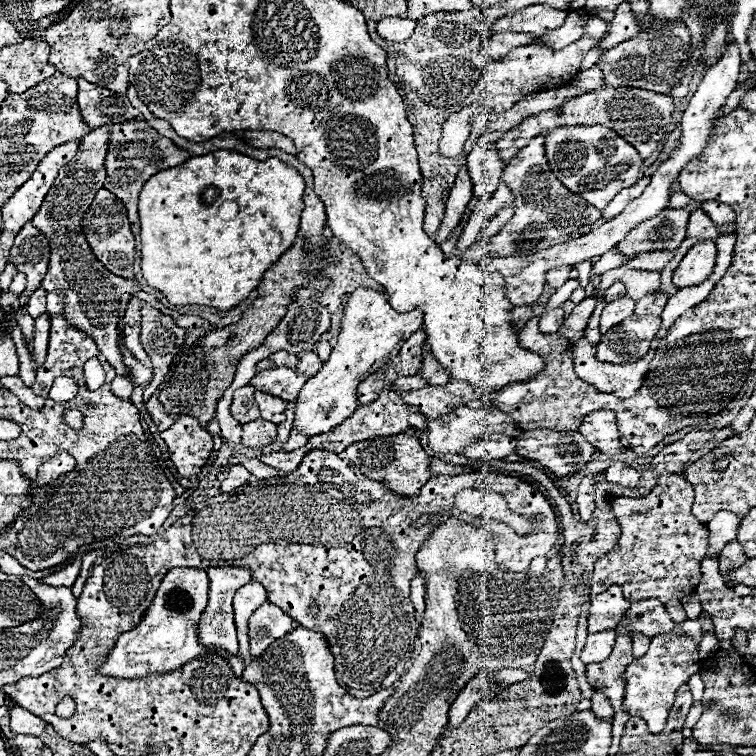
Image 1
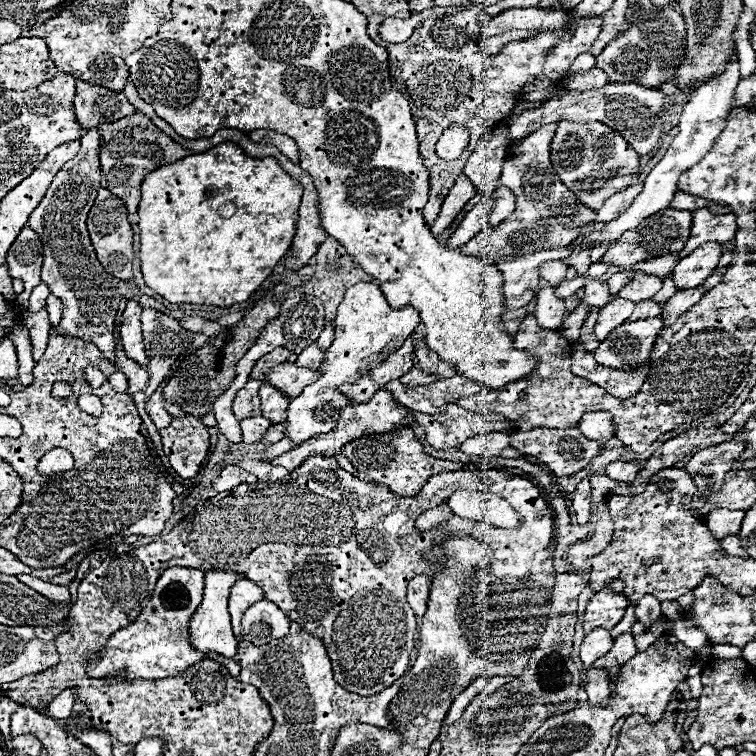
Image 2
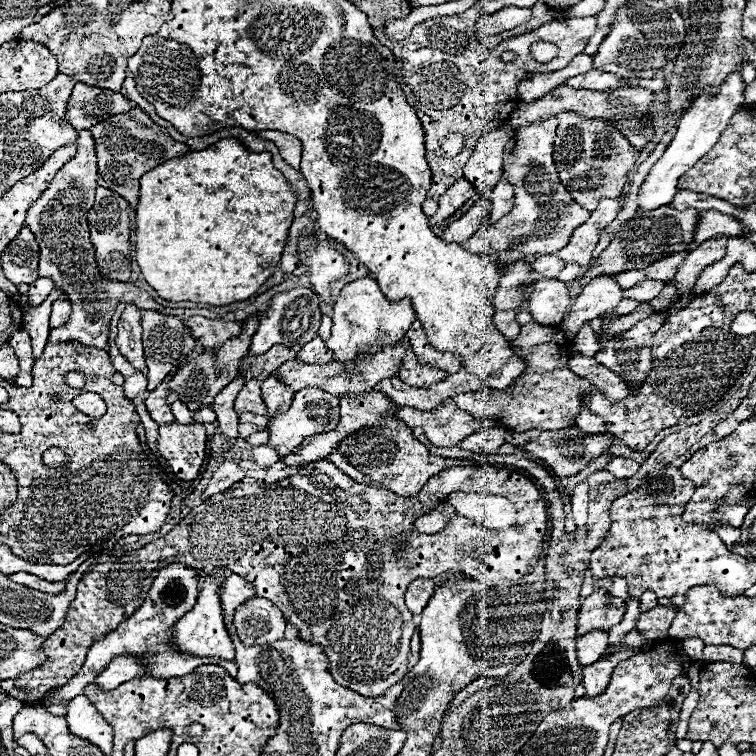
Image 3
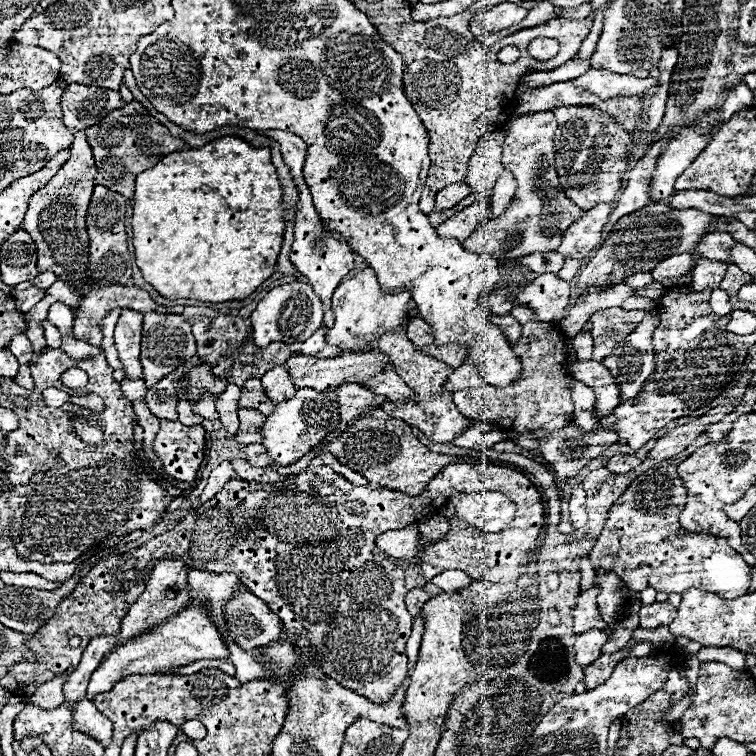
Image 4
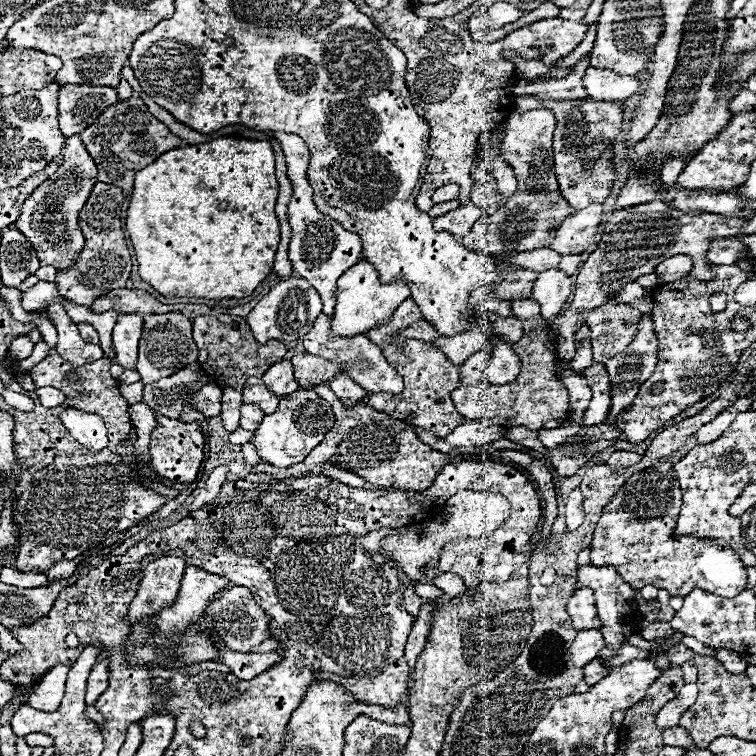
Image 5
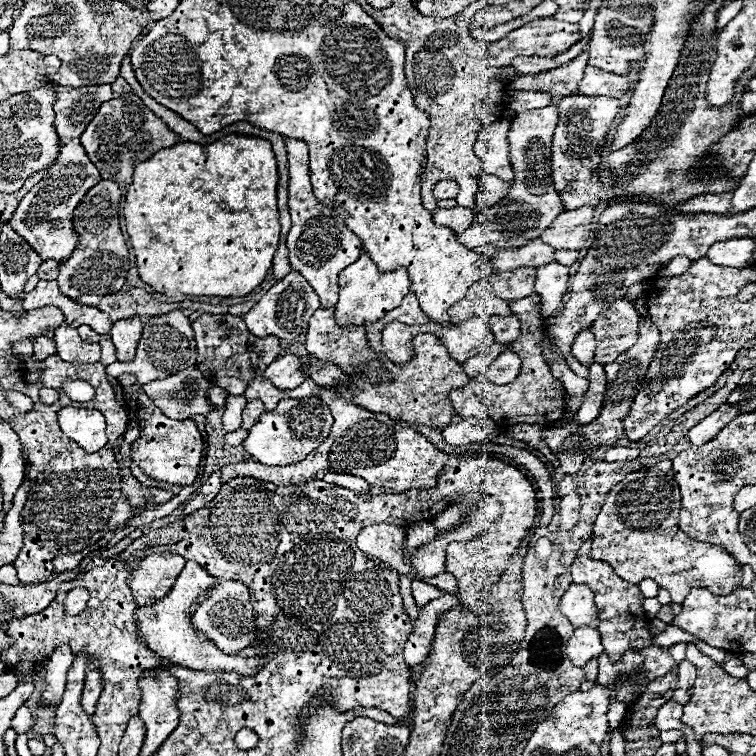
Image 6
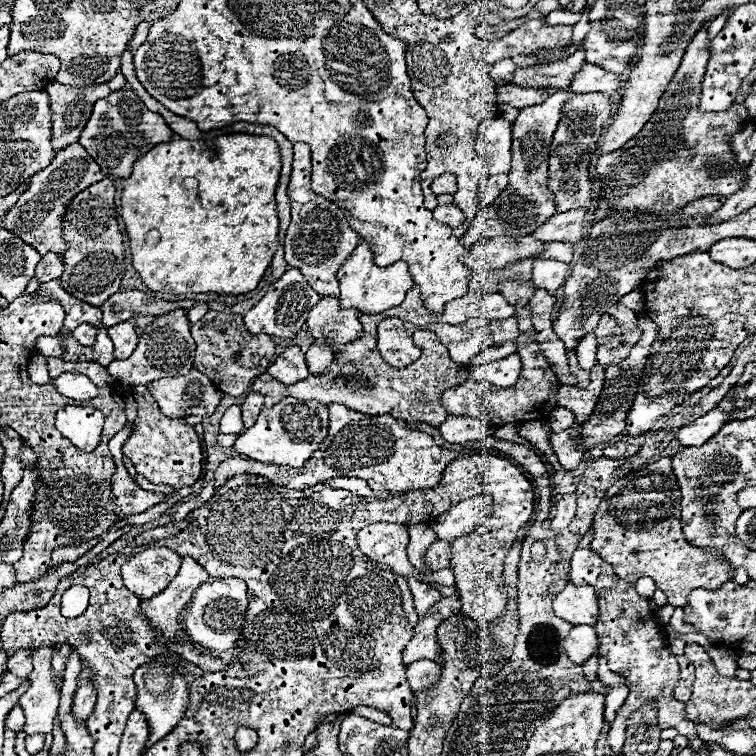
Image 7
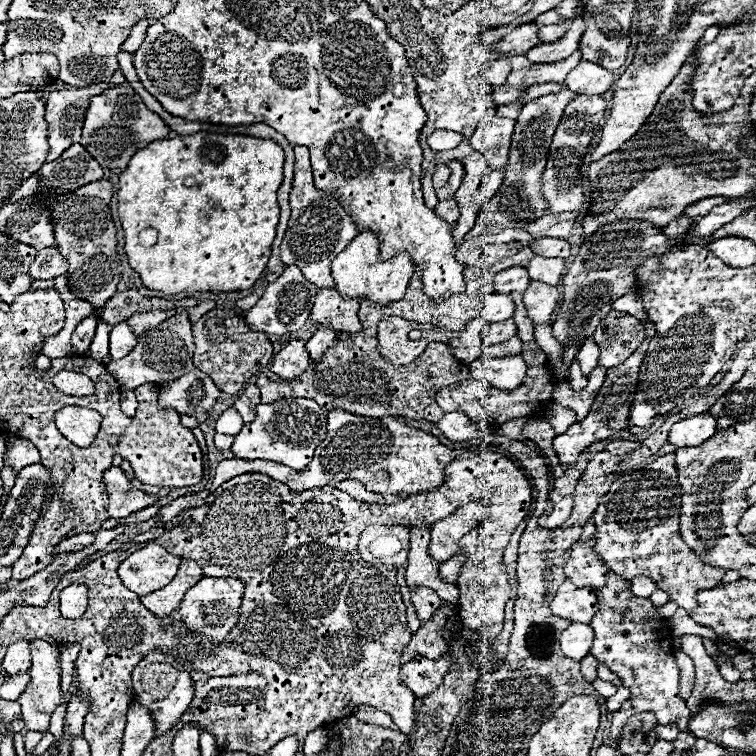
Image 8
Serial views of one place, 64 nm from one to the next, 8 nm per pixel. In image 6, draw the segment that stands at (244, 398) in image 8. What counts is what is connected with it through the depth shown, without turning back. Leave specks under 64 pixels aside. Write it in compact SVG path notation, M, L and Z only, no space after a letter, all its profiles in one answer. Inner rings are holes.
M250 400L250 402L246 404L246 408L244 408L242 428L244 428L244 430L250 430L250 428L258 422L258 418L260 418L262 412L264 412L264 404L260 404L258 400Z

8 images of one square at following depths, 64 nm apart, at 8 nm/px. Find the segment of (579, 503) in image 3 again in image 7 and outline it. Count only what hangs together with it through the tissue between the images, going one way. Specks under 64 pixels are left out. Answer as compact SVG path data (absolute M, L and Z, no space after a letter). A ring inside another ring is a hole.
M566 494L562 496L562 500L556 504L556 514L554 518L550 520L550 528L552 530L562 530L566 528L572 518L576 514L576 494Z

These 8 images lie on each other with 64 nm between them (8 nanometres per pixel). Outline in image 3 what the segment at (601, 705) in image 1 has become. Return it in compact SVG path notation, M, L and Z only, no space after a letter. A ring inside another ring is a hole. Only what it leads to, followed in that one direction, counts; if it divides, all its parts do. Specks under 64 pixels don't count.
M622 648L620 652L614 652L602 660L598 660L596 664L590 664L590 666L584 666L584 688L586 688L586 694L592 696L596 692L604 692L606 686L608 686L608 680L610 680L610 674L612 670L616 668L616 664L622 660L622 656L632 656L634 650L632 648Z

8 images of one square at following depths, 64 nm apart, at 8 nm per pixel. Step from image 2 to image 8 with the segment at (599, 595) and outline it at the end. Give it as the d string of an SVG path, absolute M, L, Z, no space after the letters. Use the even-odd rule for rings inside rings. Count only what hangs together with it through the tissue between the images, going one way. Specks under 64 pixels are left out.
M566 580L550 604L552 612L570 622L590 622L596 612L594 588L578 588Z

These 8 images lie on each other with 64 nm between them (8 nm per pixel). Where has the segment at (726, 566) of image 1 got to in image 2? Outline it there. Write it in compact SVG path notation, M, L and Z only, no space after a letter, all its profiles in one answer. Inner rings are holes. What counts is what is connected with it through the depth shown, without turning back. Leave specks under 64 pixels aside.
M724 536L722 546L724 546L724 550L726 550L730 556L750 558L750 556L748 556L748 552L742 548L742 544L740 544L740 538L738 538L738 536Z

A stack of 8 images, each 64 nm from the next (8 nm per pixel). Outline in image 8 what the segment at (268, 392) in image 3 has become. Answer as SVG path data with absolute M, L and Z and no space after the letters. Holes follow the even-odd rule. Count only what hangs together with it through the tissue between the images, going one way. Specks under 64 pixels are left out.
M290 340L270 362L270 370L286 380L292 380L300 376L304 370L308 370L310 360L304 346L304 340Z

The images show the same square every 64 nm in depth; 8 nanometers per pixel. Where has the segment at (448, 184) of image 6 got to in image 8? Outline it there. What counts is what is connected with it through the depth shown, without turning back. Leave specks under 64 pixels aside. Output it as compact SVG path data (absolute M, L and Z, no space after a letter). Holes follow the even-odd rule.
M438 164L438 166L436 166L436 172L434 172L434 188L444 186L448 180L450 180L450 170L448 170L448 166L446 166L446 164Z

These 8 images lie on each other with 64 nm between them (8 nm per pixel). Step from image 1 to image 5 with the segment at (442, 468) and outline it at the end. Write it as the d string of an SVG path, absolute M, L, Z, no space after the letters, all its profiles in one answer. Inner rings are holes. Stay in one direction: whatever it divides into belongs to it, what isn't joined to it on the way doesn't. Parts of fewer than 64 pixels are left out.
M314 386L314 392L320 394L320 398L324 398L328 404L332 404L336 414L334 428L326 434L324 442L320 442L320 446L316 446L304 458L304 462L298 462L296 466L290 466L288 470L280 470L276 466L268 466L262 462L252 466L256 474L268 474L276 480L302 478L302 476L320 472L324 462L332 462L332 466L354 472L374 486L422 492L428 486L432 486L436 474L444 468L444 464L451 462L450 455L432 450L432 446L424 444L406 422L392 420L388 414L376 414L376 410L364 404L346 406L328 386Z

